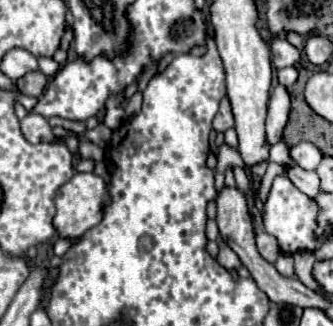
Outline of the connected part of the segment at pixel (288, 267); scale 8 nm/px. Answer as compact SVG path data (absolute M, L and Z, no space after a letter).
M280 252L278 260L276 260L276 268L278 268L278 272L282 276L294 276L294 260L292 260L292 256Z

